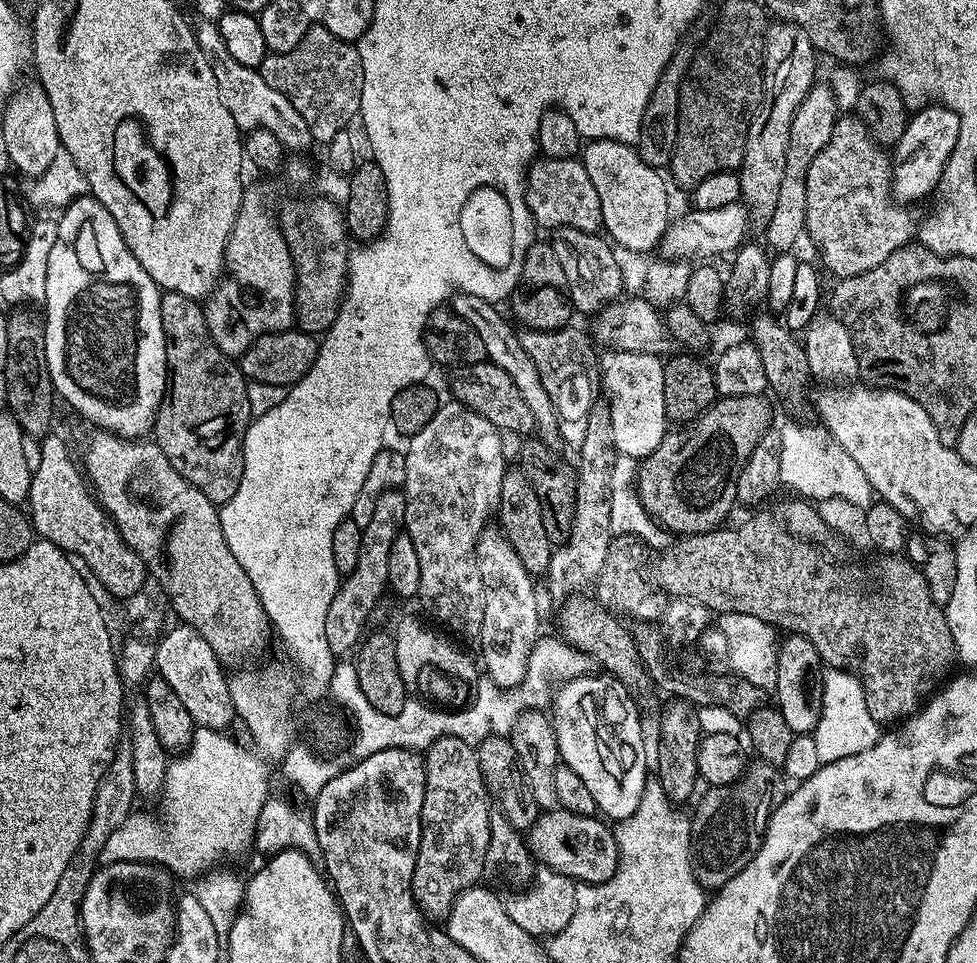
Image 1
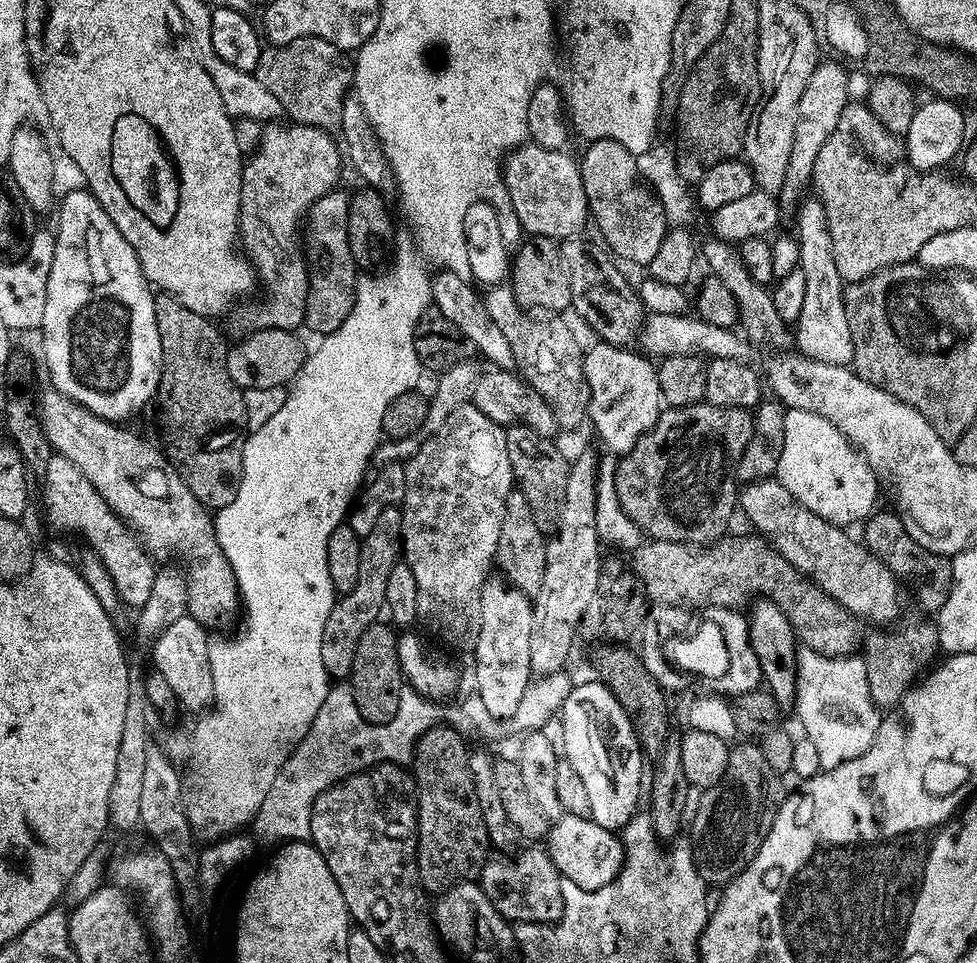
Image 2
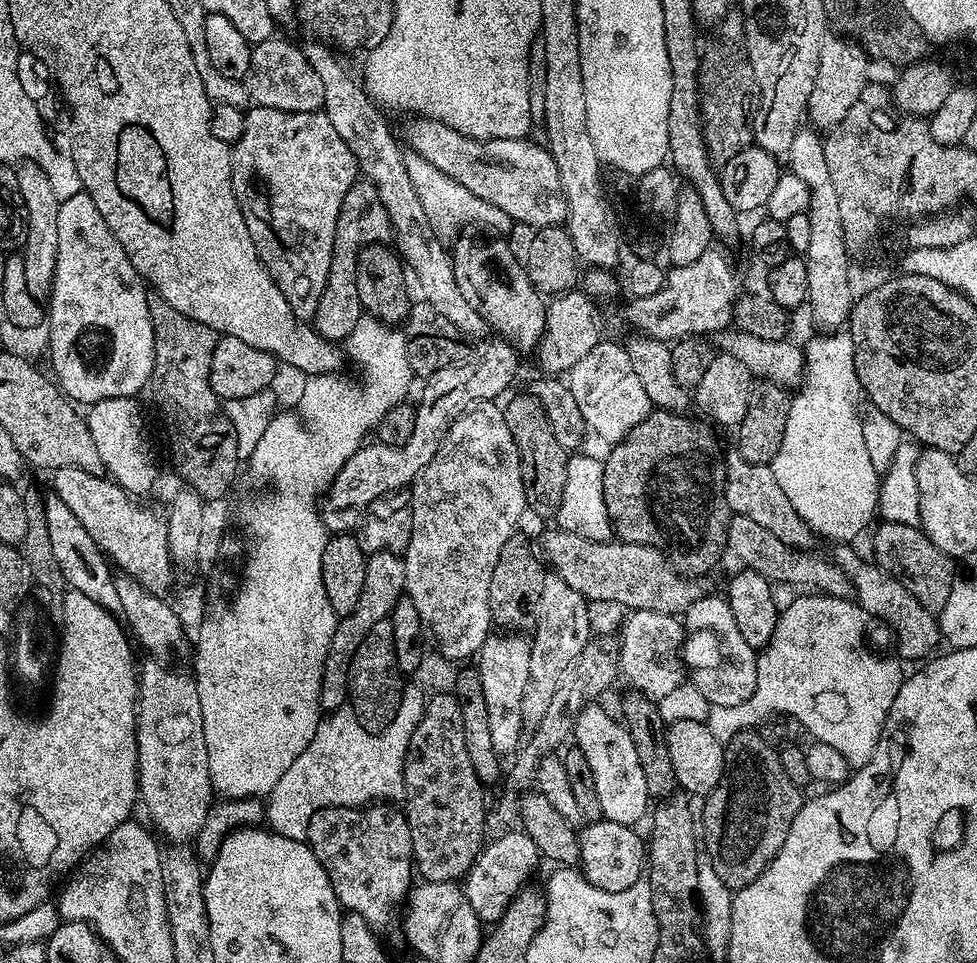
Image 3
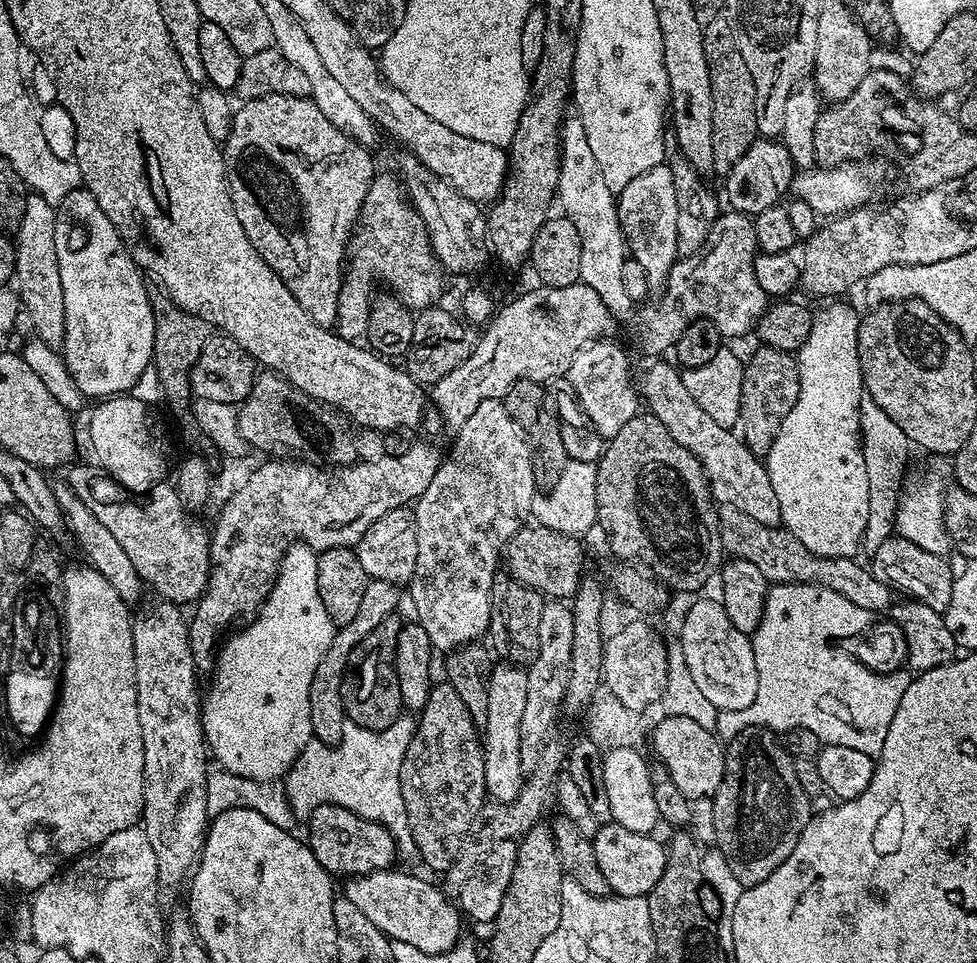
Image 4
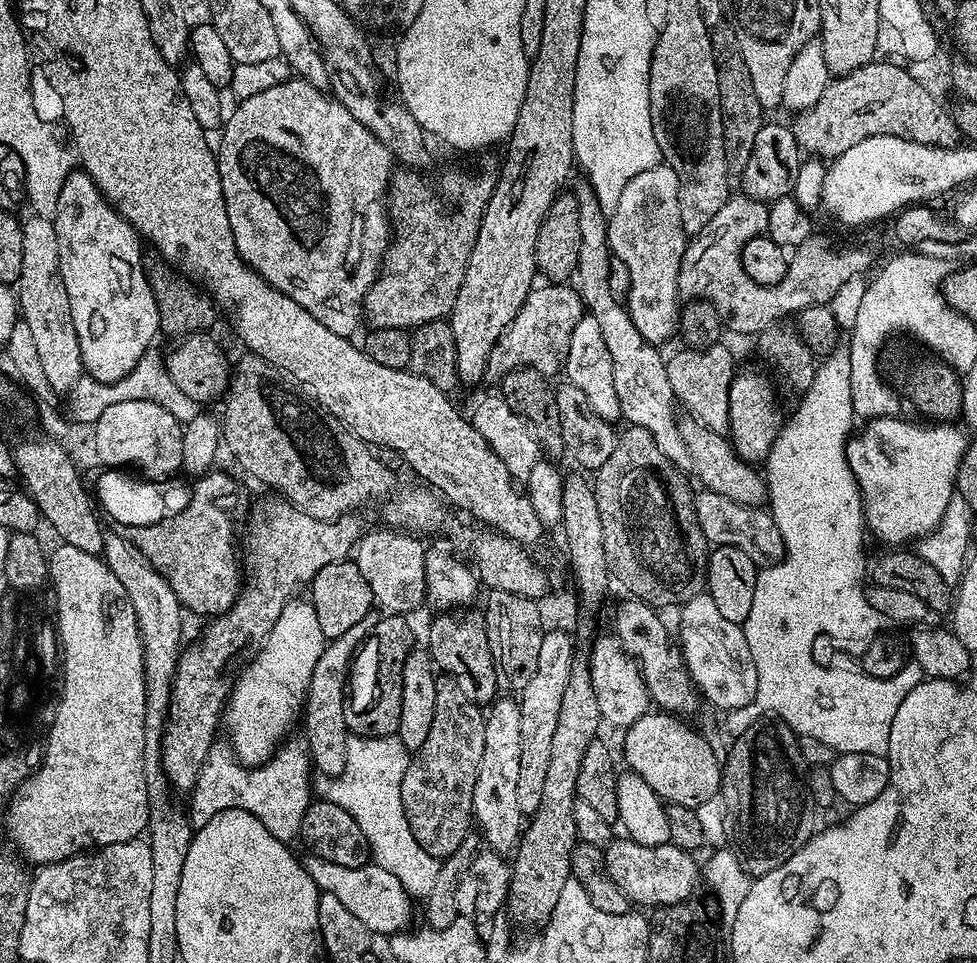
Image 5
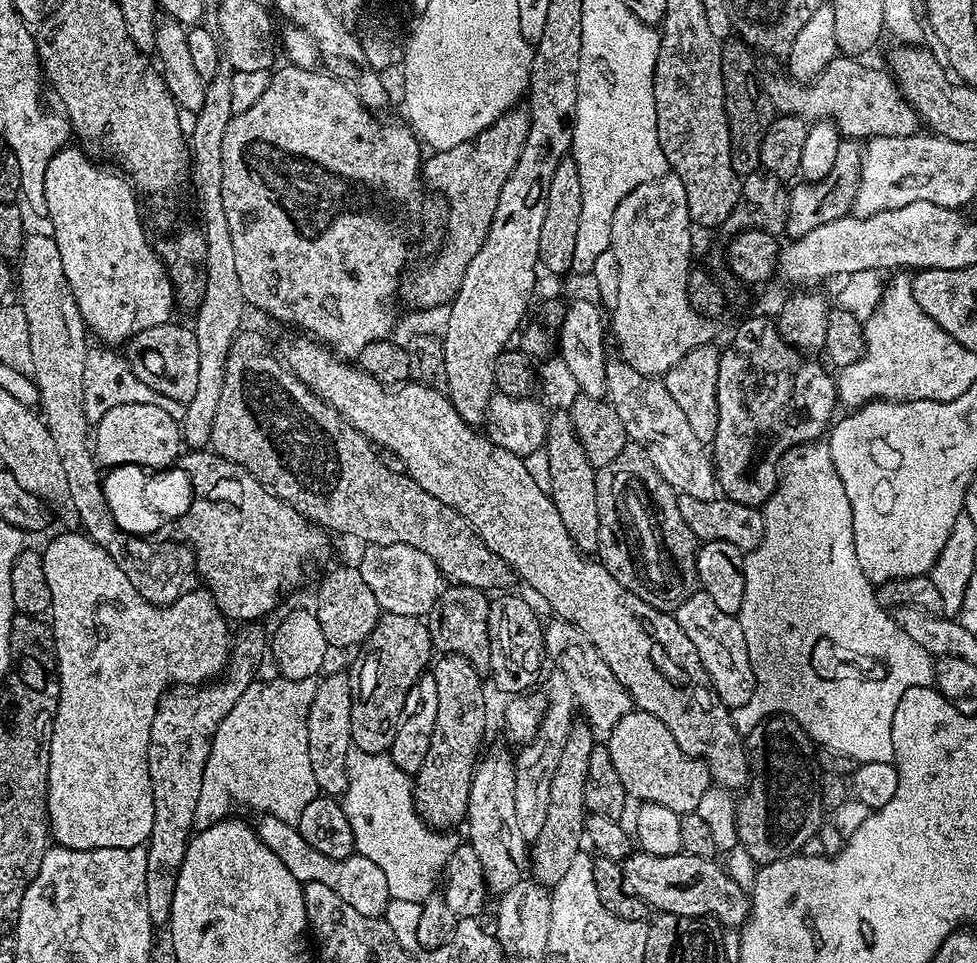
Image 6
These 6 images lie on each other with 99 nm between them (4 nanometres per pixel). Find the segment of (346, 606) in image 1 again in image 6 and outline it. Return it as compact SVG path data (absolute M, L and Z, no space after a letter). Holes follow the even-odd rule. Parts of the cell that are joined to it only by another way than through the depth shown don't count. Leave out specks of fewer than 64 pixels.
M332 672L317 683L314 702L308 711L310 766L314 770L317 789L333 798L343 797L347 790L347 756L354 748L350 734L353 695L353 681L340 672Z

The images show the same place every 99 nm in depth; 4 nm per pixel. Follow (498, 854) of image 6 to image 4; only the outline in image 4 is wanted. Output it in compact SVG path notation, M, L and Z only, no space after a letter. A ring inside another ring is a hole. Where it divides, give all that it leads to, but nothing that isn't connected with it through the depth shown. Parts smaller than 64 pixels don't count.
M500 662L493 667L492 677L488 683L490 706L486 714L486 722L482 725L484 787L487 795L496 802L515 799L522 785L520 727L522 726L522 710L526 706L527 681L528 674L523 667Z

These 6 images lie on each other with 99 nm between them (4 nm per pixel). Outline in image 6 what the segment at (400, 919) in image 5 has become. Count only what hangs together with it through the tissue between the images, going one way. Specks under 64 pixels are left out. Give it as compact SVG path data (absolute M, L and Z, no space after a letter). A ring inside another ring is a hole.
M264 816L261 823L257 823L257 836L264 845L274 851L276 857L282 859L283 865L290 870L294 878L302 884L319 882L322 886L328 886L330 890L338 894L338 898L349 903L358 914L365 914L367 917L380 918L389 902L386 875L374 862L368 858L353 853L344 859L329 858L315 850L304 838L301 837L299 829L281 819L273 816Z

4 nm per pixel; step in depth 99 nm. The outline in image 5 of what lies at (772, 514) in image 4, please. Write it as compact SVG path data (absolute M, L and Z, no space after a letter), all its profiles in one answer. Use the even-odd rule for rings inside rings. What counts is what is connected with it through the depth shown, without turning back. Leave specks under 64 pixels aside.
M695 418L681 419L680 432L684 435L684 444L688 447L690 460L696 463L696 472L705 489L717 492L730 498L736 504L745 504L751 508L759 508L769 495L768 486L763 475L756 473L757 469L736 453L732 441L727 435L710 430Z

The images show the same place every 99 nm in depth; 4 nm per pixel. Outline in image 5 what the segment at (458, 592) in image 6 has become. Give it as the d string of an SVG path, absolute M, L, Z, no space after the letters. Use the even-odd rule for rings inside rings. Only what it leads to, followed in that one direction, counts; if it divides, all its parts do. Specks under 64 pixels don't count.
M462 610L457 614L440 614L428 628L427 647L432 653L432 663L441 673L457 680L466 690L467 697L475 704L488 706L497 699L501 677L498 675L496 659L490 650L490 638L486 638L484 617L479 611Z

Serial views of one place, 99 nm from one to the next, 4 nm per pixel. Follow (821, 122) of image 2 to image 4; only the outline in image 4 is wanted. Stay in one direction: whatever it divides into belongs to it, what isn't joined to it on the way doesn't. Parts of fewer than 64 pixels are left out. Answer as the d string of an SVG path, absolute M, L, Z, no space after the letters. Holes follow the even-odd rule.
M832 6L818 14L818 42L814 65L814 87L821 101L839 102L850 98L858 90L858 82L873 71L872 48L874 41L868 31L856 21L856 15L844 6Z

